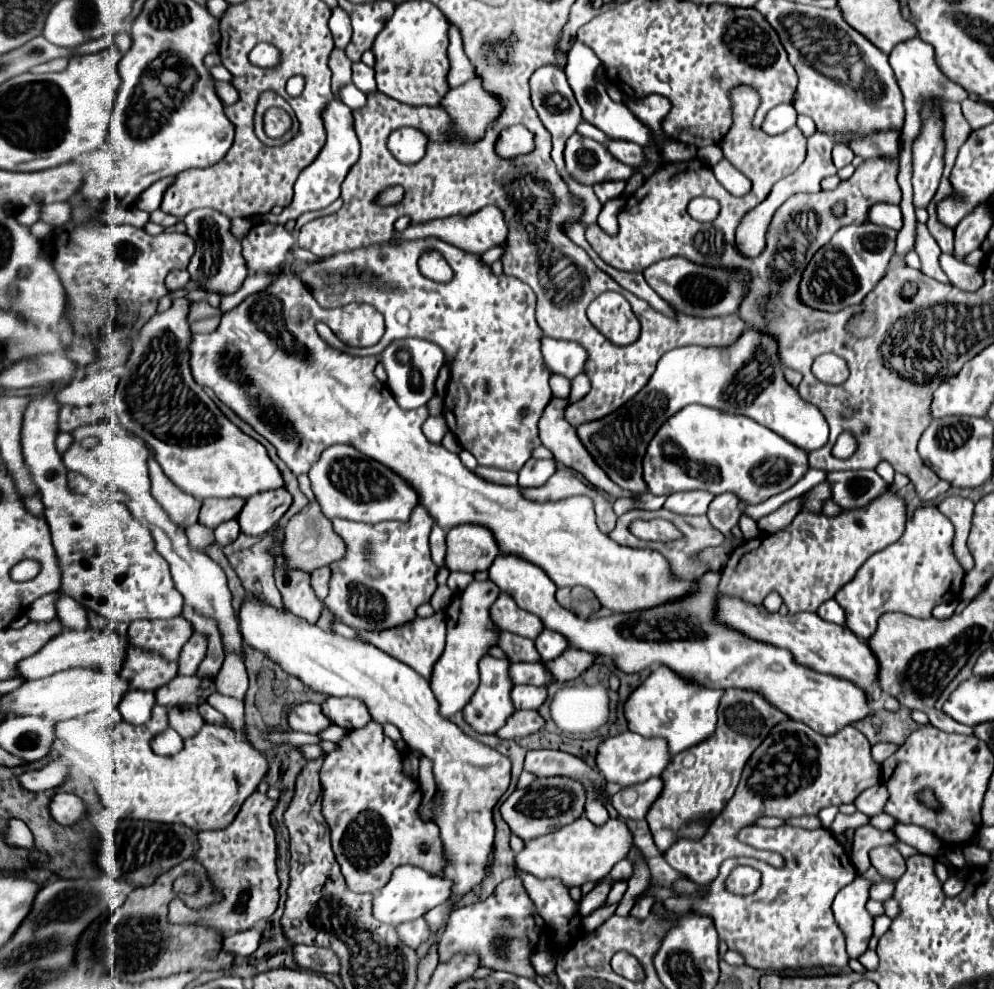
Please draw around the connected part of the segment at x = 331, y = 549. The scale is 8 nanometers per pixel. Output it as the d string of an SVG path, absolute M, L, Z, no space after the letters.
M313 500L301 512L297 512L289 520L289 524L285 526L283 550L285 550L285 556L287 556L287 566L289 568L301 568L305 572L313 572L321 566L329 566L329 564L341 560L347 552L347 546L341 540L341 536L337 536L333 532L331 520L321 512L321 506L317 504L317 500Z

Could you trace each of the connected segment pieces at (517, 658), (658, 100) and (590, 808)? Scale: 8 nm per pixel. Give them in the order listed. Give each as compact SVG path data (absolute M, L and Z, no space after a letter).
M501 631L499 646L507 652L511 662L537 662L539 660L535 642L529 638L517 636L513 632Z
M652 94L642 99L624 96L624 101L635 116L641 118L646 126L651 126L655 130L657 136L665 138L661 132L661 120L671 109L671 103L667 98Z
M589 800L587 806L585 806L585 816L589 820L593 820L595 824L603 824L603 822L607 822L609 812L607 812L605 804L601 804L599 800Z

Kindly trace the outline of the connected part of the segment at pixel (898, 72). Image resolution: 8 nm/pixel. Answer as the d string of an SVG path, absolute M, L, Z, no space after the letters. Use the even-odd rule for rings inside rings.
M913 38L913 40L907 40L907 42L901 42L897 44L897 48L893 48L893 52L889 54L889 64L895 72L895 78L897 78L897 84L903 92L903 98L905 98L905 126L903 126L903 134L901 134L901 140L899 140L899 176L897 176L897 182L899 182L899 188L903 192L903 200L901 200L901 210L903 210L903 227L899 230L896 239L896 254L899 254L899 258L903 258L909 250L913 250L913 242L915 242L915 229L917 226L917 218L915 218L915 212L913 212L913 190L911 190L911 172L913 172L913 140L917 138L917 132L921 132L919 128L919 110L923 106L923 102L927 100L953 100L953 102L963 102L967 98L967 92L951 82L943 72L941 68L937 68L937 62L935 62L935 52L933 52L933 46L925 44L921 38Z

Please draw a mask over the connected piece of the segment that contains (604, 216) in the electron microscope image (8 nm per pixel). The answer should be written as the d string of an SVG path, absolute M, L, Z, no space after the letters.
M617 196L617 198L611 198L607 200L607 204L603 206L601 214L599 214L599 226L609 232L609 234L615 234L617 232L617 214L619 210L623 208L623 196Z

